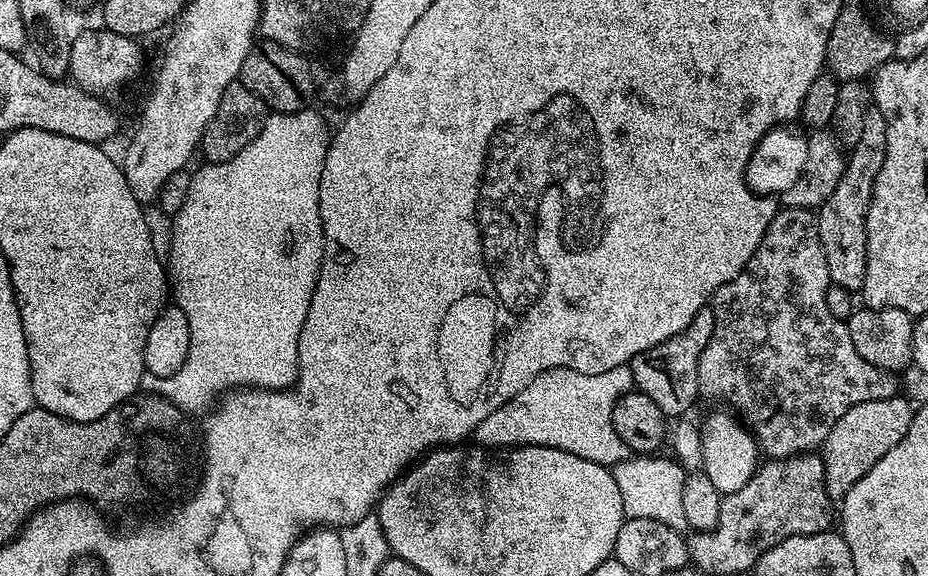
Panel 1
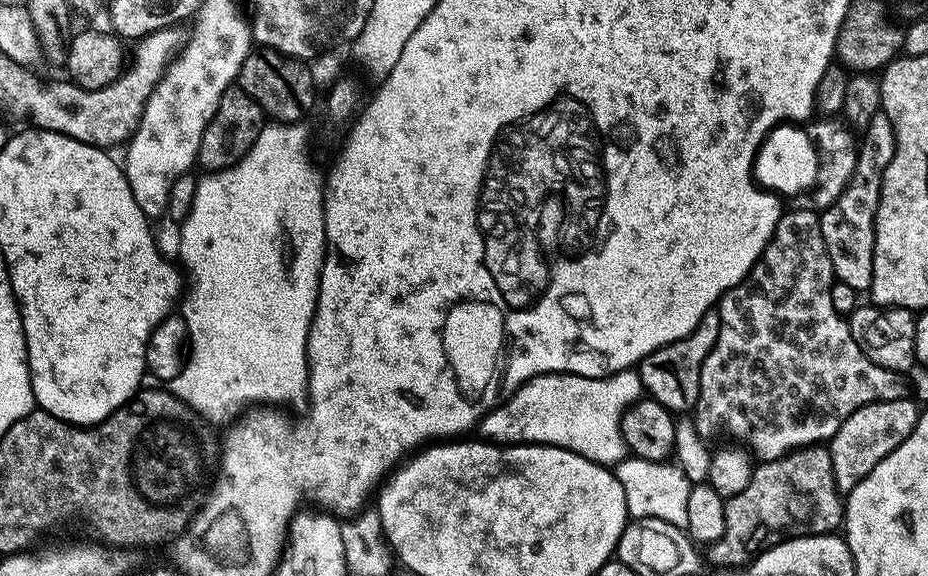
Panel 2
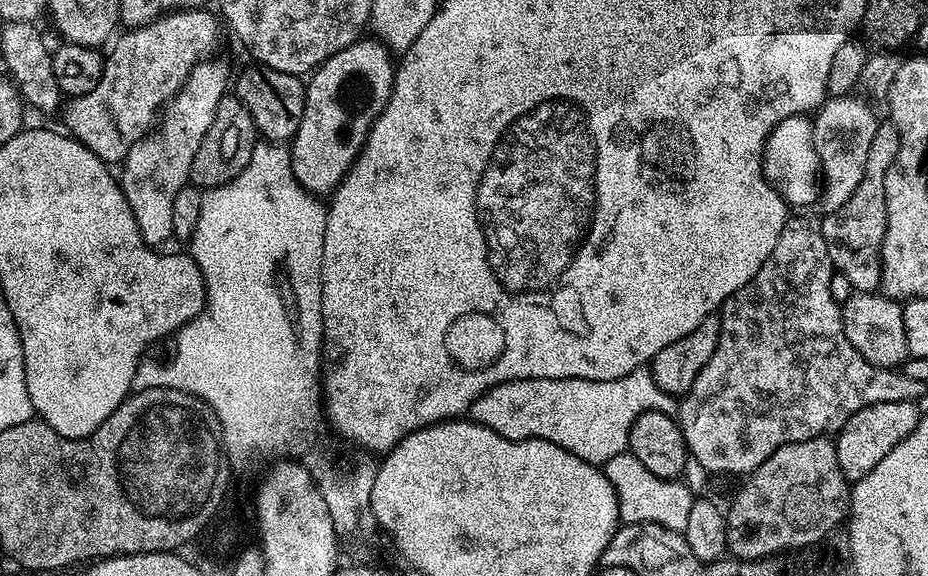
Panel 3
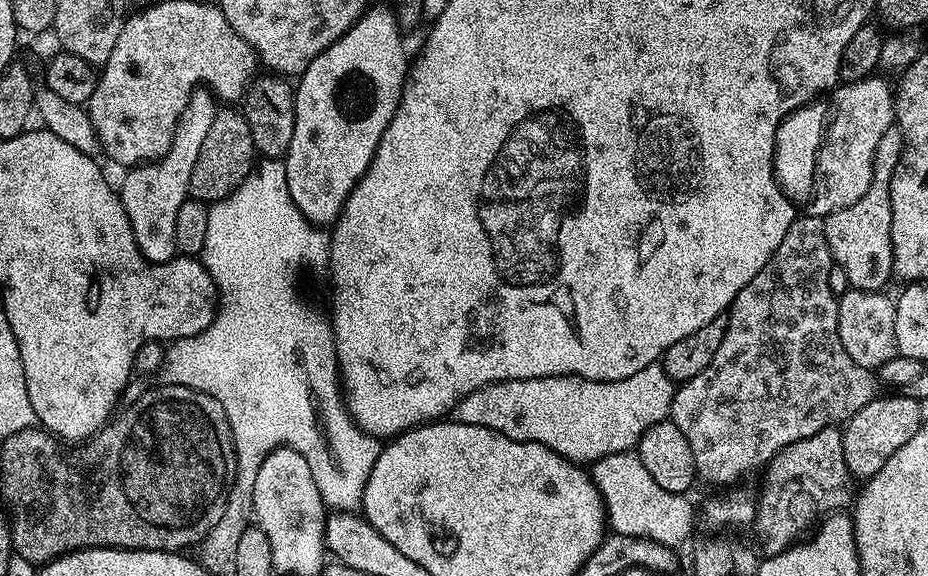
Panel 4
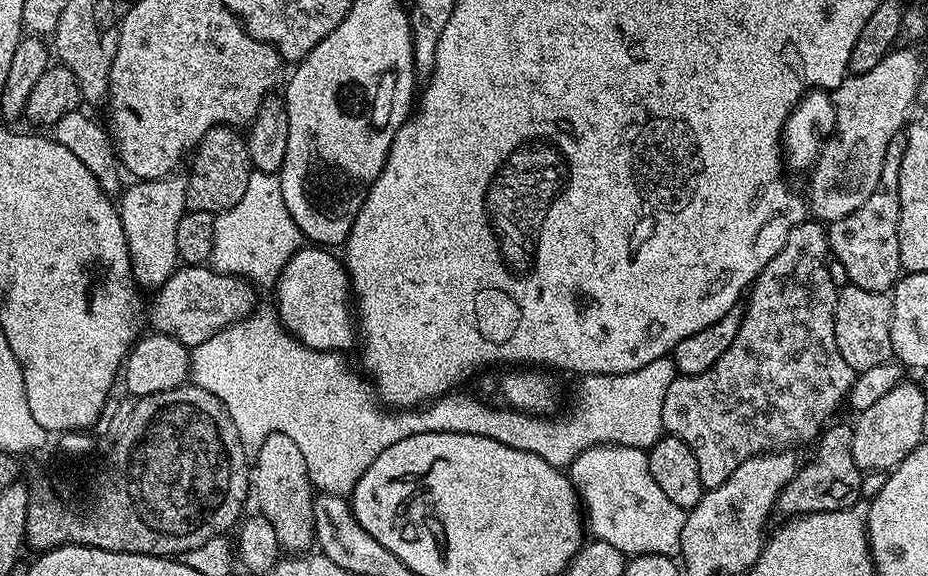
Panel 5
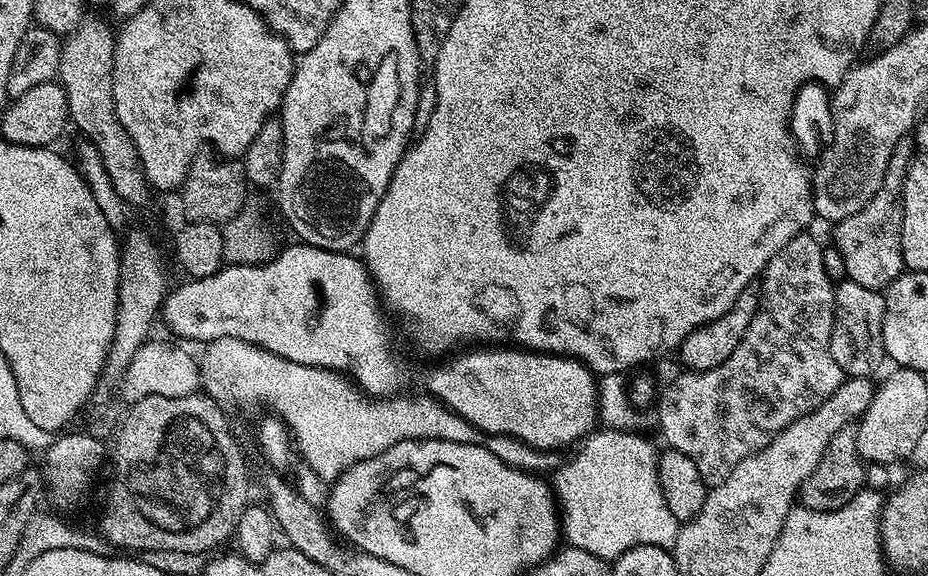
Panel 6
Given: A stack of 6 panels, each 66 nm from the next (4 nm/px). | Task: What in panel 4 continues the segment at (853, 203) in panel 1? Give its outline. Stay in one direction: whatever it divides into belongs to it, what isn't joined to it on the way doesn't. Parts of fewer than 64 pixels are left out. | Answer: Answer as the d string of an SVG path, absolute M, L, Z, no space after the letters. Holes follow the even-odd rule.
M894 126L882 134L878 142L878 150L874 152L874 178L870 182L870 190L854 202L854 206L846 206L842 210L834 210L834 214L823 217L826 230L826 246L830 246L833 264L842 266L849 285L867 292L884 292L888 279L893 279L894 246L892 245L892 223L894 210L890 206L890 182L894 178L894 170L898 166L898 158L902 158L904 135L899 126Z

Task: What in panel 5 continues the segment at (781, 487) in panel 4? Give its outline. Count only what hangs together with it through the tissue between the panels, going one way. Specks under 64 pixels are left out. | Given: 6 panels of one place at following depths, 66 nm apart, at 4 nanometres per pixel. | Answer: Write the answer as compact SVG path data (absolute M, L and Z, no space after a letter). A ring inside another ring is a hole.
M848 422L846 424L836 423L829 423L819 433L820 445L817 446L812 461L809 464L801 463L796 469L794 478L790 478L790 482L780 491L778 508L779 511L785 512L785 517L792 518L806 516L810 512L833 512L843 508L853 508L861 499L860 480L862 473L860 467L854 462L854 454L852 453L852 424Z

